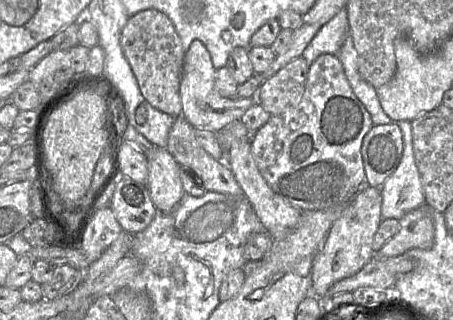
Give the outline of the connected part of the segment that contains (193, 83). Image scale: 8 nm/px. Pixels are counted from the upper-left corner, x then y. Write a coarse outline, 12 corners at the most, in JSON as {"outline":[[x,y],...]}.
{"outline":[[193,41],[180,82],[182,117],[217,132],[260,103],[221,96],[207,48]]}

